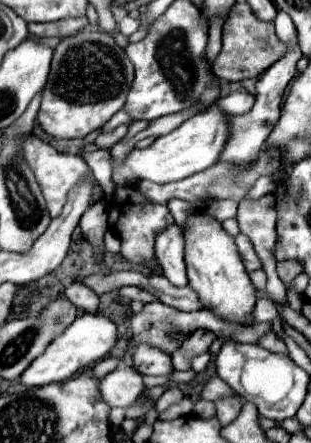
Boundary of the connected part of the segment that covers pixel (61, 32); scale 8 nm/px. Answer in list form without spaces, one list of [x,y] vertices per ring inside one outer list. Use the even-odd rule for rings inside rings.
[[[77,17],[77,19],[63,19],[55,23],[29,23],[29,33],[37,37],[69,37],[77,33],[79,29],[87,27],[87,17]]]

